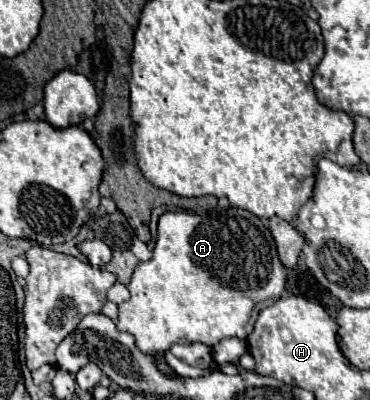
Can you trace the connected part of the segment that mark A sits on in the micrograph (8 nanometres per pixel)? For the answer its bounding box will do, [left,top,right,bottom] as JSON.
[117,207,285,375]

